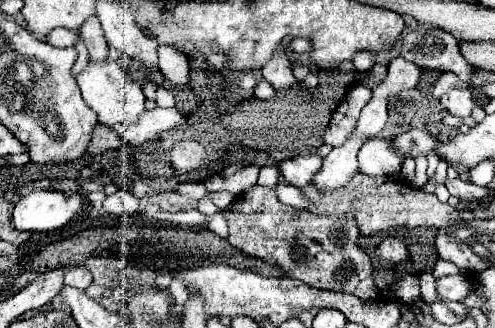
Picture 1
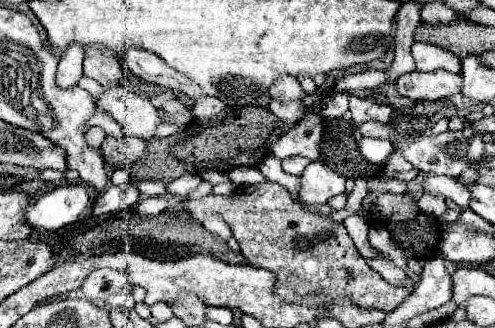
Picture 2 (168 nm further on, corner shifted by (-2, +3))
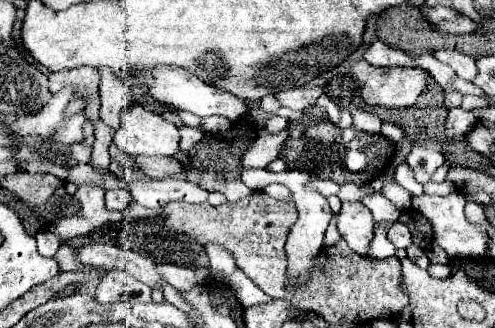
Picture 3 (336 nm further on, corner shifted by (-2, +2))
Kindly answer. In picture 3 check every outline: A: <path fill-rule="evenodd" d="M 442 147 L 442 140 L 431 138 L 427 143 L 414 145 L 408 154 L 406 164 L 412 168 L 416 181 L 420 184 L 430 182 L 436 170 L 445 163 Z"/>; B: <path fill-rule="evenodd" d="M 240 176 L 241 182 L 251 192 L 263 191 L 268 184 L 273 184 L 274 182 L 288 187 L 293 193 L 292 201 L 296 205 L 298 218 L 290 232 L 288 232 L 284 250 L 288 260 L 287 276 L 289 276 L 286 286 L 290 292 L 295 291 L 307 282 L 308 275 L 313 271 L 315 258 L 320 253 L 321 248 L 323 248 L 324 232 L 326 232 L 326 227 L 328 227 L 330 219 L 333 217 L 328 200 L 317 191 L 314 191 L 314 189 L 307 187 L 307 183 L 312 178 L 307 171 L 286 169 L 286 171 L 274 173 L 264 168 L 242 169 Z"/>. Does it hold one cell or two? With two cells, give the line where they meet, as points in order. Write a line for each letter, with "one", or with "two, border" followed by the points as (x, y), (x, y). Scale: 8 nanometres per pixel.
A: one
B: one

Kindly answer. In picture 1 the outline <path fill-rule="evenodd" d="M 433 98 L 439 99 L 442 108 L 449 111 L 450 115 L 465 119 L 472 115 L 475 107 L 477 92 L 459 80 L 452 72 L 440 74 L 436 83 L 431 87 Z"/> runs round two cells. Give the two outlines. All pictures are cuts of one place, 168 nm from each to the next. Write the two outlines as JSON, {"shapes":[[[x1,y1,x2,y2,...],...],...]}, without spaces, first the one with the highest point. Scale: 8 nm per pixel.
{"shapes":[[[443,72,440,74,438,80,436,80,436,83,431,87,431,94,433,98,440,99,441,96,456,88,469,88,469,85,463,80,459,80,456,74]],[[461,88,452,89,439,99,442,108,449,111,450,115,465,119,472,115,475,107,477,92,475,89]]]}

